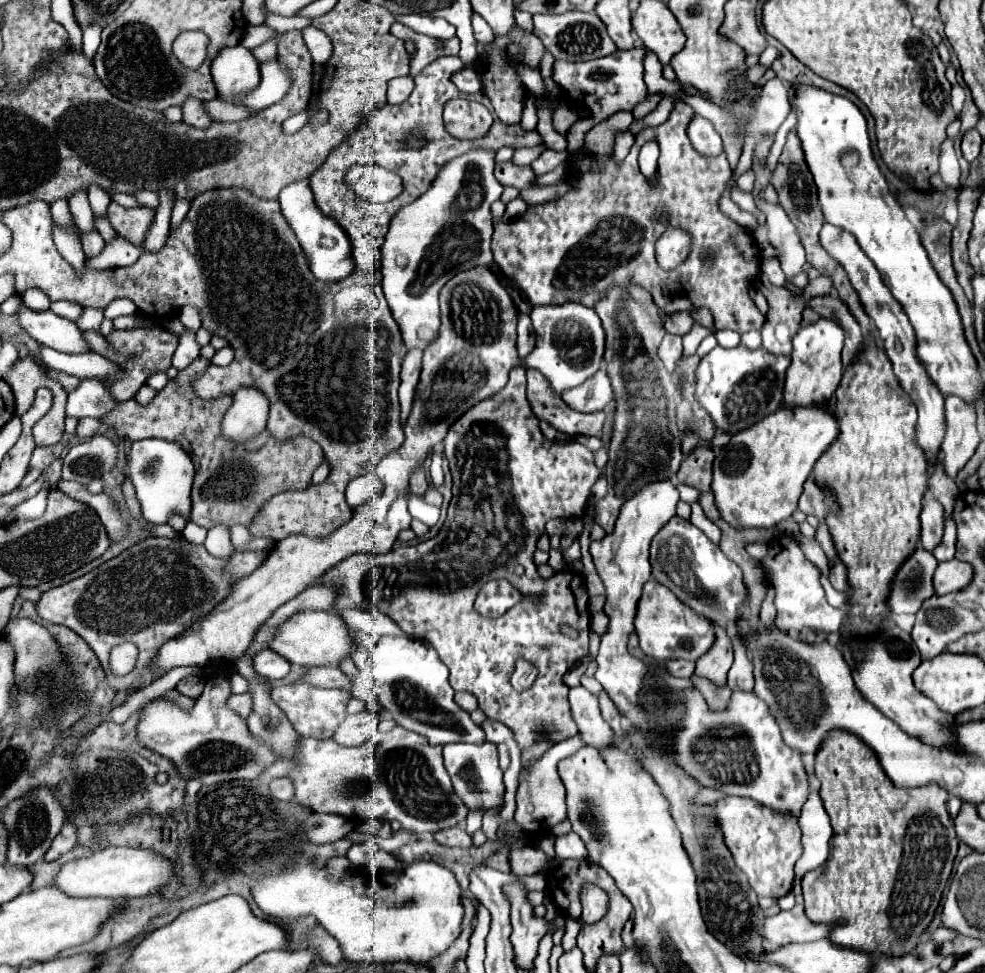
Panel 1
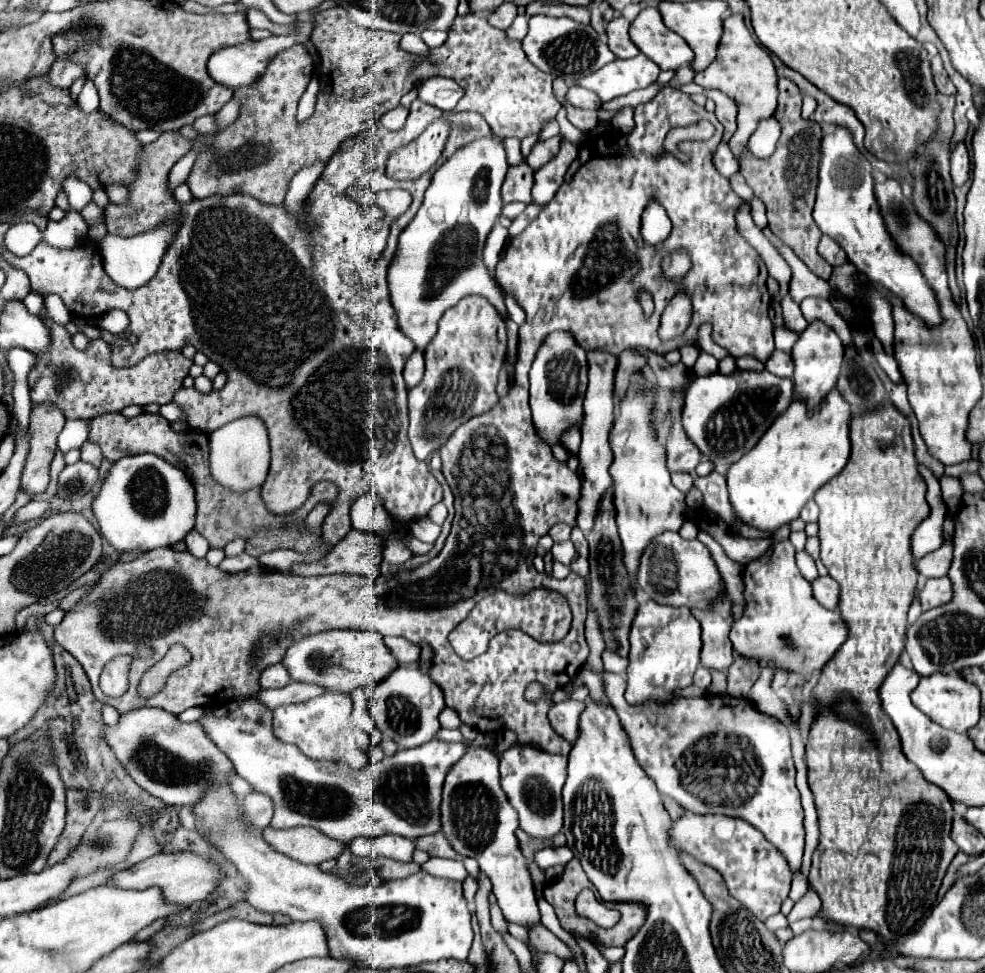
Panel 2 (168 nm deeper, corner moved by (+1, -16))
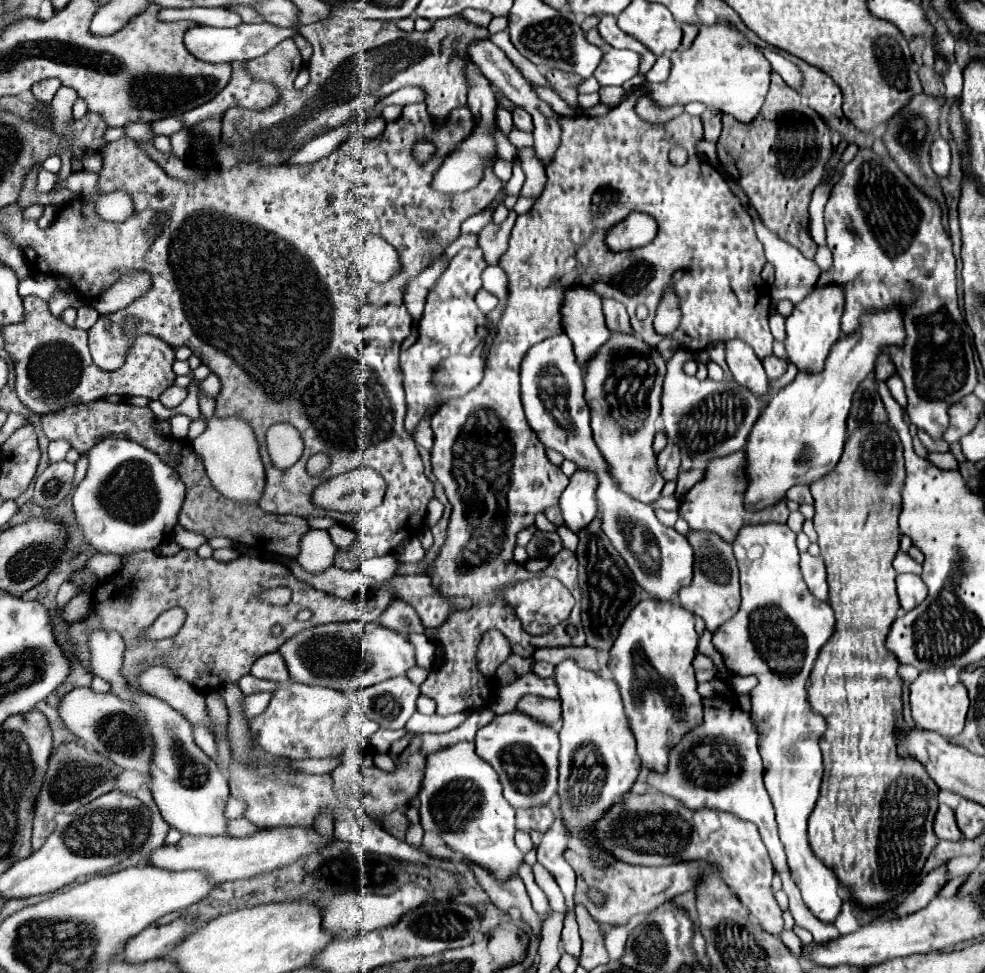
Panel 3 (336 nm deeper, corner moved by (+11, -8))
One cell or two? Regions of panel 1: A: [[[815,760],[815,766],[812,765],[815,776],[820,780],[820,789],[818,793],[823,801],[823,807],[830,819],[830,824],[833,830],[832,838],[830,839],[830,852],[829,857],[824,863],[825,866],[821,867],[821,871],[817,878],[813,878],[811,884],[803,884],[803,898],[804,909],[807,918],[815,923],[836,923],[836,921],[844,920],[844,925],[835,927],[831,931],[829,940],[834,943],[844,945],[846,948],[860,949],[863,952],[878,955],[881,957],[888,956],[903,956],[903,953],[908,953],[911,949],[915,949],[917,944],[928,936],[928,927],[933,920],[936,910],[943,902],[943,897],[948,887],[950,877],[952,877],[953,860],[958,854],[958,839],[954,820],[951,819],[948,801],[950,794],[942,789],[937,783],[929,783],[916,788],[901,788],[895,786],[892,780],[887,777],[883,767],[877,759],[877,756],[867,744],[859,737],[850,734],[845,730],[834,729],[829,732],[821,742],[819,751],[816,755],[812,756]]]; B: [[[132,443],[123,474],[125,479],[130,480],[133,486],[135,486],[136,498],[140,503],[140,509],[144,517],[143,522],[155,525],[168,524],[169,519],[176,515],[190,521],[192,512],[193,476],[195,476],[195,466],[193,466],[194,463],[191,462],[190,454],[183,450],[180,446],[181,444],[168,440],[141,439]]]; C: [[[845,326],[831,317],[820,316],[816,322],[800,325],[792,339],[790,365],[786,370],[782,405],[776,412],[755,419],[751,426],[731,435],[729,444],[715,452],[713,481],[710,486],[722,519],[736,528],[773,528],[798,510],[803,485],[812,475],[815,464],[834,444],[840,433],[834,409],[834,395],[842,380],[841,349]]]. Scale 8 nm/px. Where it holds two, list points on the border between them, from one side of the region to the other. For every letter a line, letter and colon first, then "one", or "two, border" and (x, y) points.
A: one
B: one
C: two, border (833, 399), (805, 406), (781, 406)

